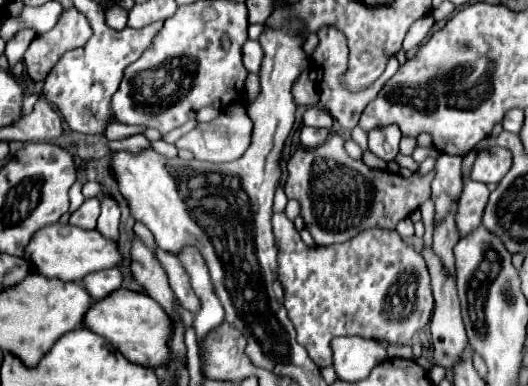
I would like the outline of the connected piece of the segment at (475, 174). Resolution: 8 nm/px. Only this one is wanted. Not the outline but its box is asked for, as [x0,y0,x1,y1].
[472,146,512,182]

